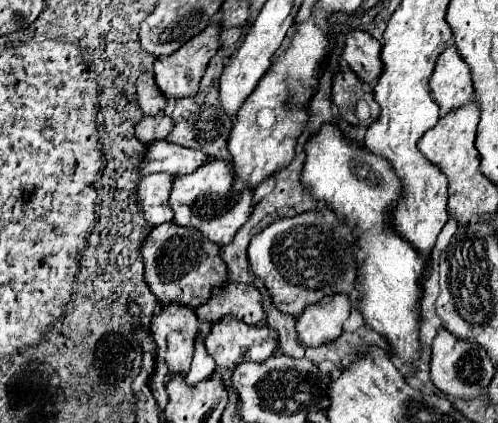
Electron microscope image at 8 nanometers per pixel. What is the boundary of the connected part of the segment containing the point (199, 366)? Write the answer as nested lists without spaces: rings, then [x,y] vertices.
[[[196,339],[196,351],[194,351],[194,359],[192,359],[192,367],[186,375],[186,383],[188,385],[196,385],[198,381],[202,381],[206,375],[212,375],[216,369],[214,359],[208,355],[202,339]]]

